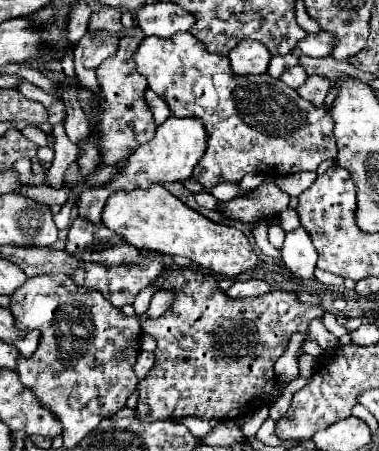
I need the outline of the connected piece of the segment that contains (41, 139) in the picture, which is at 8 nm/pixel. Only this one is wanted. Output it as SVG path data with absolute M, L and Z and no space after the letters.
M27 125L23 131L21 131L27 139L31 139L31 141L35 141L39 147L43 147L43 145L47 145L47 135L39 129L39 127L33 127L33 125Z

